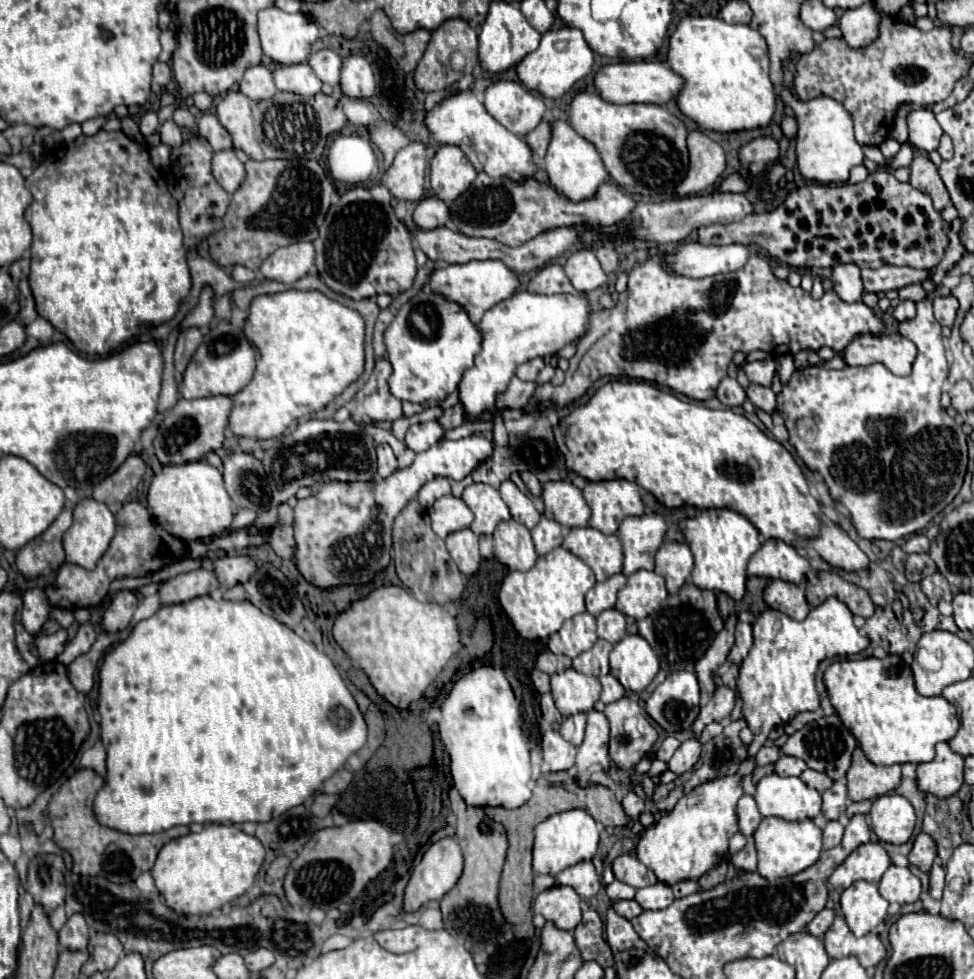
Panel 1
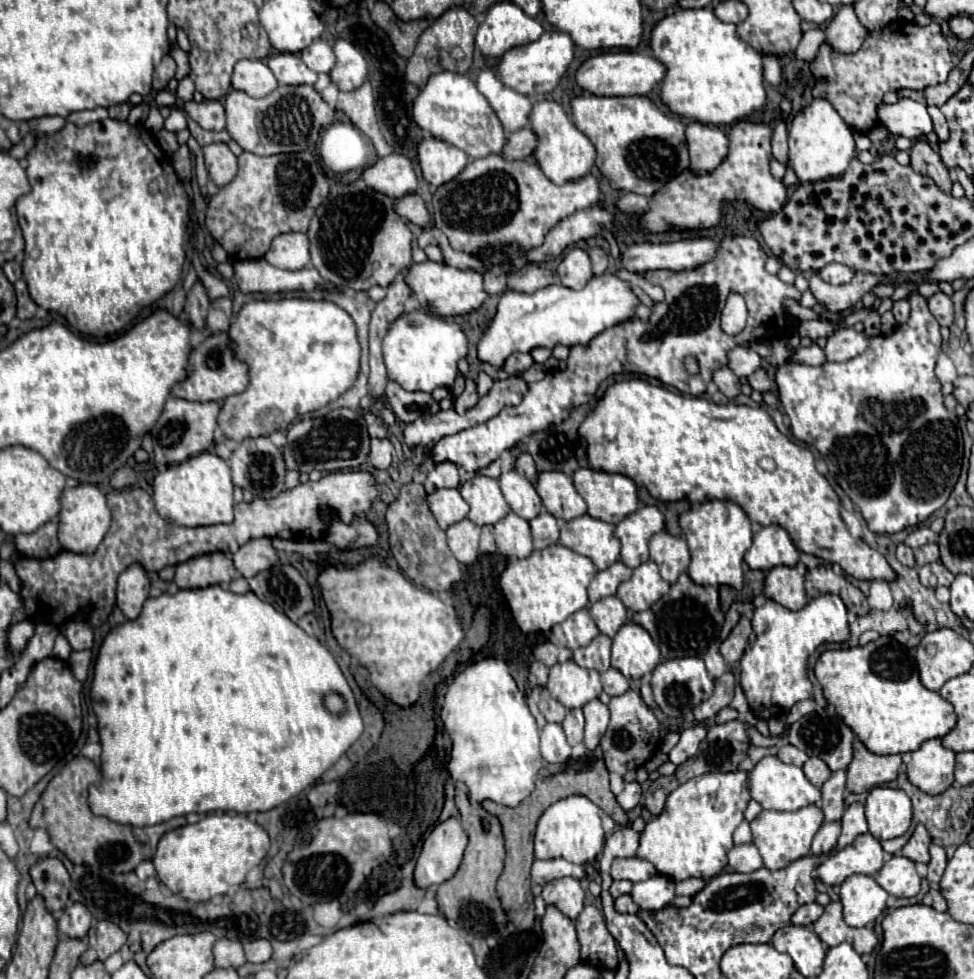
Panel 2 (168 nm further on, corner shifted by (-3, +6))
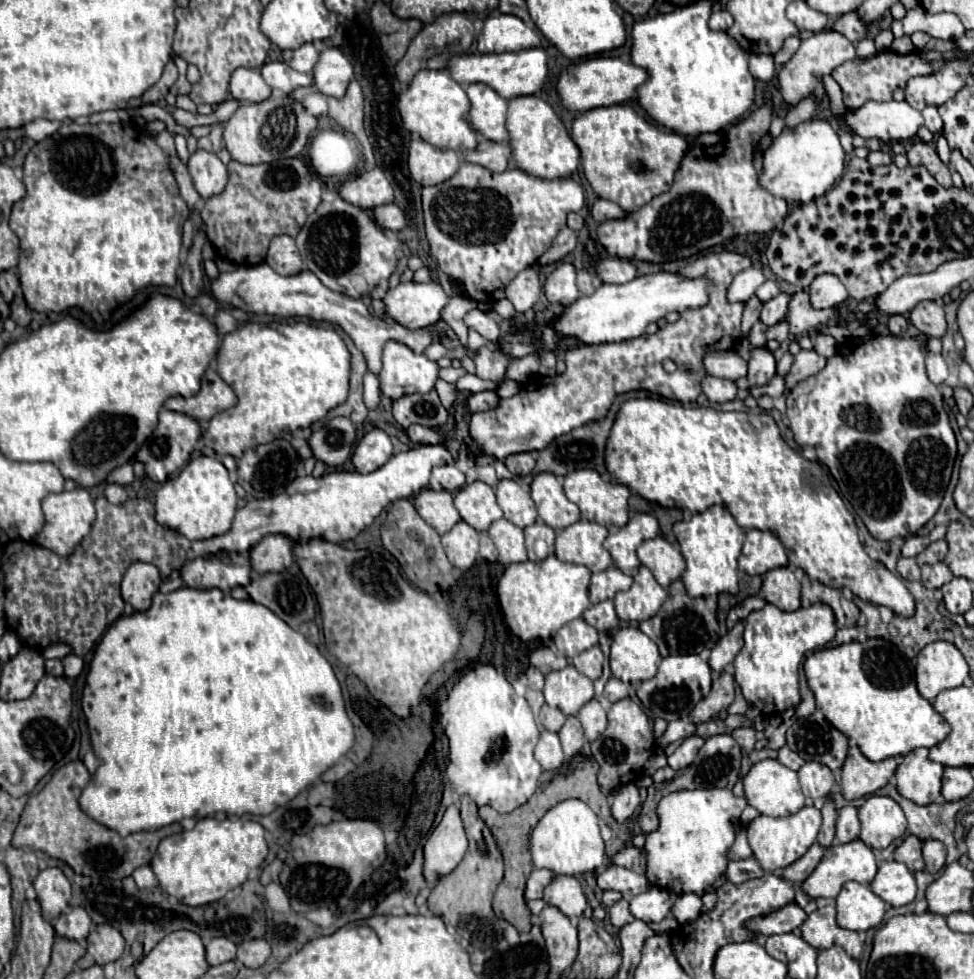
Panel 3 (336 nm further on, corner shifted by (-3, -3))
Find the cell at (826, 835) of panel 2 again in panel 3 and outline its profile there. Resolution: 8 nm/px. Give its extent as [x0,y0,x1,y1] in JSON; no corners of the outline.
[783,843,825,883]

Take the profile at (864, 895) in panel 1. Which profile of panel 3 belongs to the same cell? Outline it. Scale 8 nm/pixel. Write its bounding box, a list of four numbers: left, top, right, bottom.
[837,881,885,931]

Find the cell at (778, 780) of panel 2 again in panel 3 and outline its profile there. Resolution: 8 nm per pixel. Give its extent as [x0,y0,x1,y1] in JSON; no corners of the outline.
[743,759,805,817]

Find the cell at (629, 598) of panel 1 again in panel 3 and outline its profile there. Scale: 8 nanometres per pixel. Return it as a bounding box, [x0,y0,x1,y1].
[615,567,667,621]

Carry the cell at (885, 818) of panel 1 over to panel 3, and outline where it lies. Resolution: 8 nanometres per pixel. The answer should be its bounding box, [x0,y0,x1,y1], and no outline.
[859,795,907,849]

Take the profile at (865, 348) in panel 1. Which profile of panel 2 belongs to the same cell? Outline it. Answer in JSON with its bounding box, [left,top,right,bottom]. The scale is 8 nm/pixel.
[823,328,867,362]

